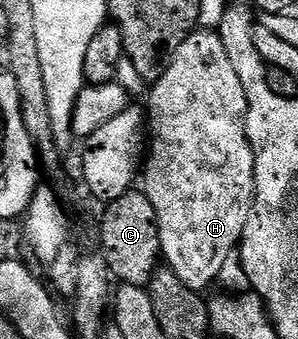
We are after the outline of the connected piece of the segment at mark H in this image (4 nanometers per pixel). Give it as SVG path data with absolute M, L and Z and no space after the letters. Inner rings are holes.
M203 29L193 31L182 41L172 64L157 83L151 84L150 91L152 96L146 102L150 142L142 163L142 190L150 205L154 205L163 262L178 273L190 289L204 293L239 248L246 221L250 221L252 200L256 197L254 153L246 133L246 93L242 81L238 81L238 73L234 73L234 65L230 65L230 53L226 53L220 34Z

